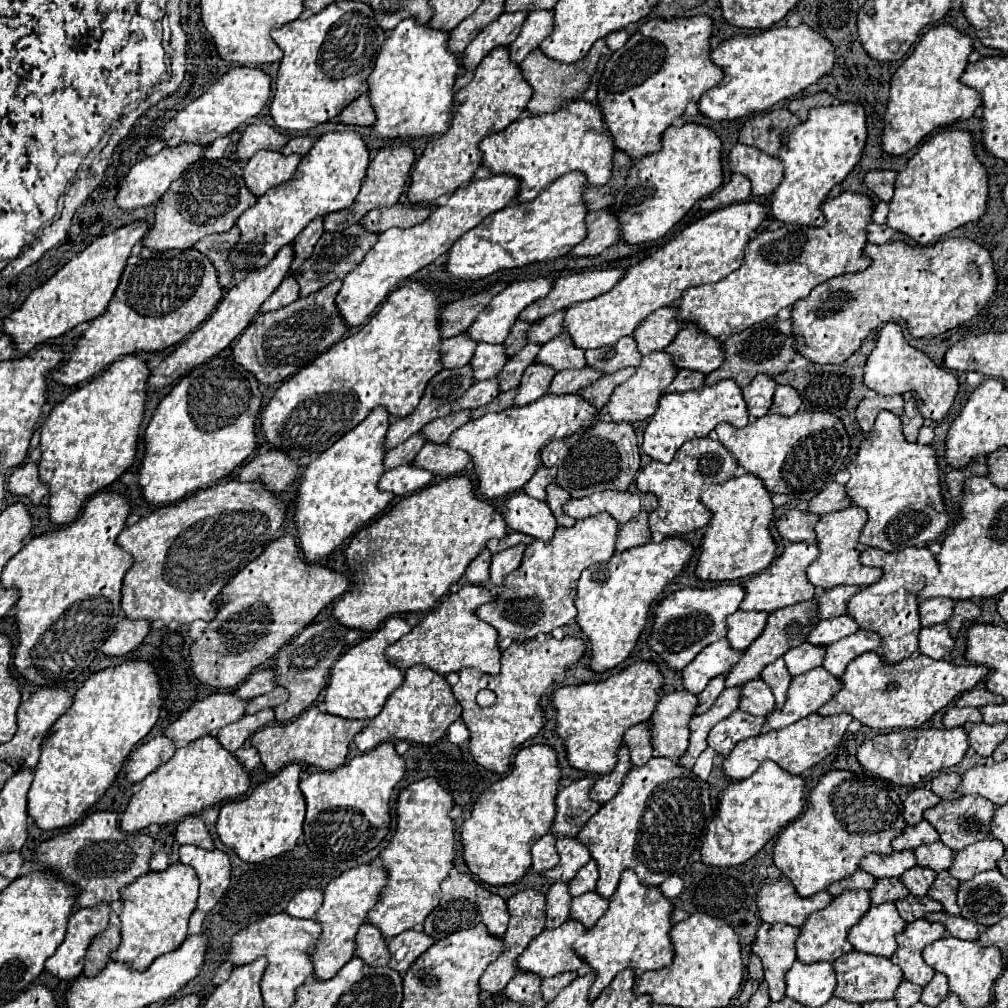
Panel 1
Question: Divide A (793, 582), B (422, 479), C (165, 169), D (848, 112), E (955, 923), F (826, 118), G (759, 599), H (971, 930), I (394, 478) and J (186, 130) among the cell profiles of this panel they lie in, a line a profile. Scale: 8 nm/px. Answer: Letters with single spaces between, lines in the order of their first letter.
A G
B I
C
D F
E H
J

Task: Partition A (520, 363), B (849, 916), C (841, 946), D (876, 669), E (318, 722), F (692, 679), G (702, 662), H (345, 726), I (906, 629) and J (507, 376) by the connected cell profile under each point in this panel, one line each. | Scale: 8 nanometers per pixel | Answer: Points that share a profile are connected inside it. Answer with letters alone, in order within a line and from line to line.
A J
B C
D
E H
F G
I

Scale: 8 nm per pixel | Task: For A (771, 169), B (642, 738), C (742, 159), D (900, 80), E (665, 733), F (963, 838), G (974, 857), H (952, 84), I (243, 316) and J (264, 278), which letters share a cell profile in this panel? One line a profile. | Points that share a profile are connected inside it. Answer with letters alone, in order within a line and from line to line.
A C
B
D H
E
F
G
I J

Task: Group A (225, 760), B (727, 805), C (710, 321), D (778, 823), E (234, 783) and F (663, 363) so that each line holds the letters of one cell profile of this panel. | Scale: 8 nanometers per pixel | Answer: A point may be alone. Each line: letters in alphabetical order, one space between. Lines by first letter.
A E
B D
C
F

